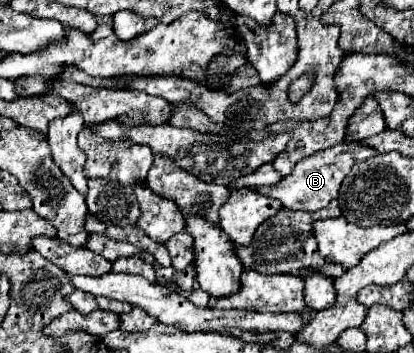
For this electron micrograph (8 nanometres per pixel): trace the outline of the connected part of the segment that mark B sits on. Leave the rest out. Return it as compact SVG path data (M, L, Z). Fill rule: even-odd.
M343 141L335 147L329 147L325 151L317 151L313 157L305 157L301 159L293 171L285 177L281 177L279 183L269 185L269 187L257 187L255 191L267 197L273 197L277 201L281 201L283 207L287 209L301 209L301 211L319 211L323 207L327 207L327 203L331 199L337 197L341 181L345 179L345 175L351 171L353 165L369 159L375 155L375 149L363 145L363 143L351 143L351 141Z

